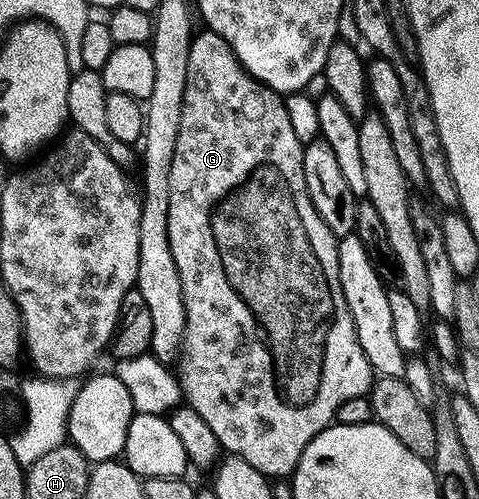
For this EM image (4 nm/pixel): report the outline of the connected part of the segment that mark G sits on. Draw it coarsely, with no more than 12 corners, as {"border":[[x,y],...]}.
{"border":[[193,36],[184,402],[292,476],[375,378],[284,98]]}

